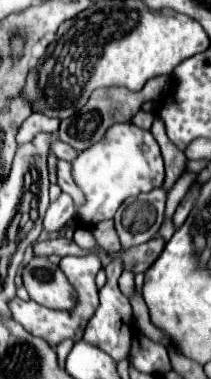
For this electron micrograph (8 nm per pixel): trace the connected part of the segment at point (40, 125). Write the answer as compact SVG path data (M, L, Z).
M34 114L34 116L28 116L18 134L16 134L16 142L18 144L24 144L24 142L30 142L30 138L34 138L36 134L40 132L48 132L48 134L54 134L58 130L58 124L60 120L58 118L48 118L48 116L42 116L42 114Z

